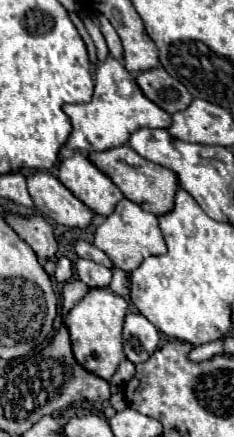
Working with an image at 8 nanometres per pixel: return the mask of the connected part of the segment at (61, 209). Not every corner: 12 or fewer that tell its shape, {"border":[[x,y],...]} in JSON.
{"border":[[34,173],[36,211],[66,227],[88,227],[94,213],[54,175]]}

